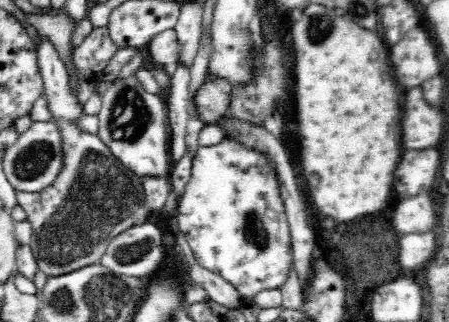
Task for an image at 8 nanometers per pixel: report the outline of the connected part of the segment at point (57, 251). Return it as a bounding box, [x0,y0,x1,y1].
[16,38,150,276]

